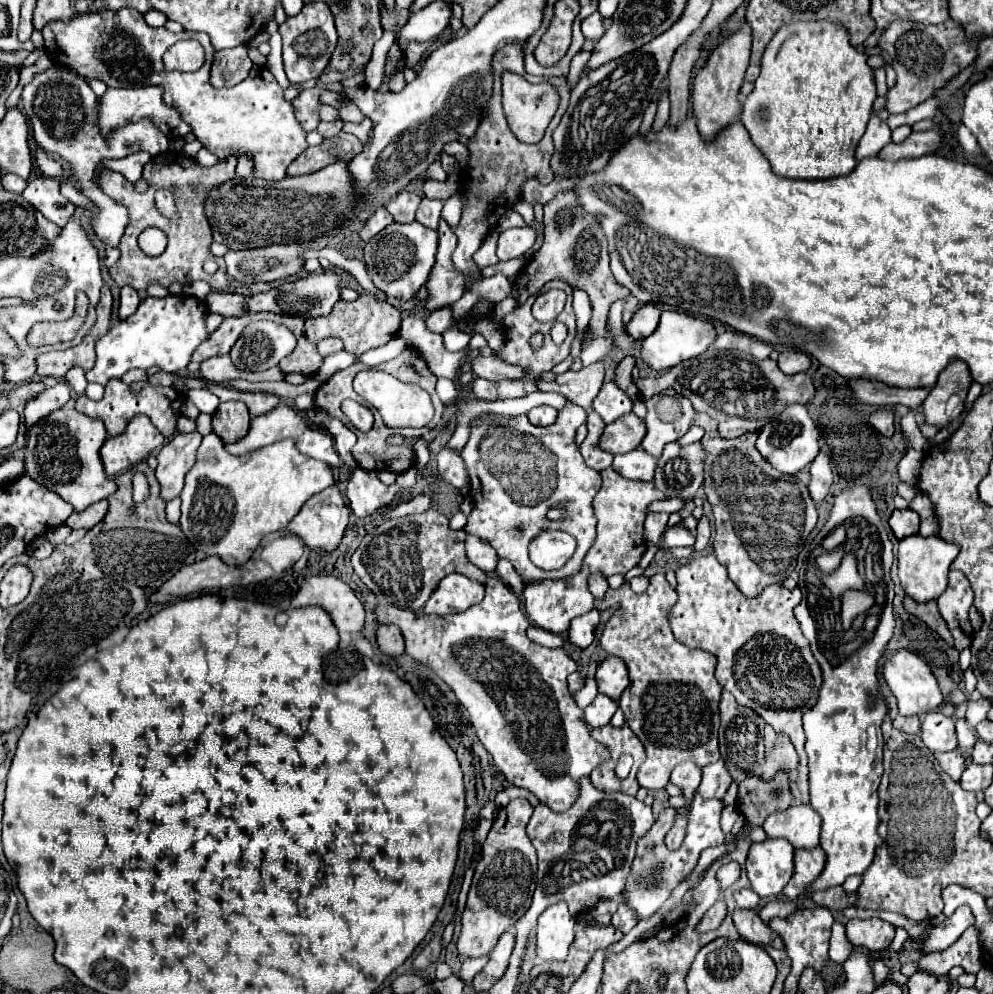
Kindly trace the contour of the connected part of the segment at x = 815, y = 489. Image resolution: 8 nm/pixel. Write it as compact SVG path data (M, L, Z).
M820 452L820 456L810 464L810 476L812 476L812 480L810 480L808 490L810 490L810 496L812 496L814 504L818 506L826 498L826 494L832 486L830 458L824 452Z

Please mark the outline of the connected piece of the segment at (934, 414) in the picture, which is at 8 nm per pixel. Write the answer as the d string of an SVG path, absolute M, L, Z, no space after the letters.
M954 360L938 376L936 386L930 390L928 398L922 402L922 412L926 420L934 426L946 426L964 410L964 400L972 384L970 368L962 360Z

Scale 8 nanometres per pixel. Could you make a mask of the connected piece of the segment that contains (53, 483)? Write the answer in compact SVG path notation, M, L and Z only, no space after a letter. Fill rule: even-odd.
M58 408L56 412L44 416L34 426L30 426L28 440L24 446L24 472L38 484L56 492L62 500L74 506L74 510L84 510L86 506L108 498L116 484L104 474L100 460L100 446L106 440L106 428L102 420L90 418L74 408Z

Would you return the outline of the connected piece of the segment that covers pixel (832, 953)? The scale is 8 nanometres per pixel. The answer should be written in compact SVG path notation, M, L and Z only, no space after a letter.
M834 922L832 926L832 938L830 938L829 957L831 961L843 964L850 957L852 952L852 944L848 942L846 934L844 934L844 924L842 922Z

